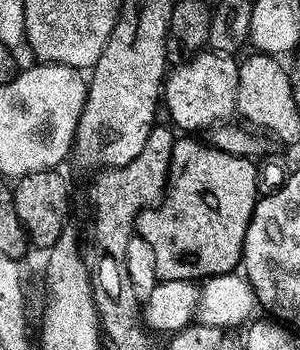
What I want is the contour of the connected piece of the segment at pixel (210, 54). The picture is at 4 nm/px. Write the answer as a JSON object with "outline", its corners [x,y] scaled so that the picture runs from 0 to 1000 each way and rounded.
{"outline":[[[673,143],[633,171],[587,186],[553,214],[543,243],[543,309],[563,317],[567,337],[580,343],[573,351],[593,369],[620,366],[630,374],[620,380],[643,383],[653,366],[697,371],[760,346],[790,314],[790,186],[793,174],[773,157],[707,143]]]}

